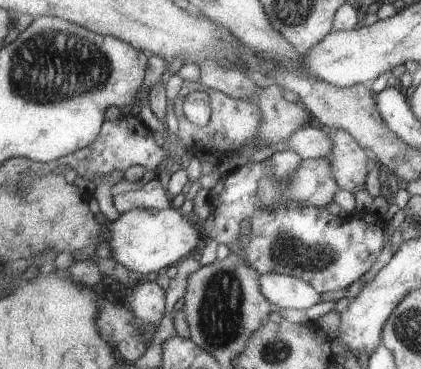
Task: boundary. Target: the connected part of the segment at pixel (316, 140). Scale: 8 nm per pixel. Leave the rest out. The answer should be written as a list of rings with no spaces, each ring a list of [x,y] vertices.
[[[306,126],[287,140],[286,143],[276,143],[275,152],[294,149],[304,159],[329,157],[333,144],[325,128]]]

